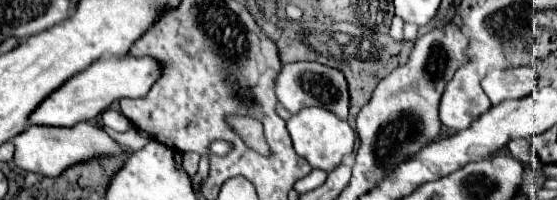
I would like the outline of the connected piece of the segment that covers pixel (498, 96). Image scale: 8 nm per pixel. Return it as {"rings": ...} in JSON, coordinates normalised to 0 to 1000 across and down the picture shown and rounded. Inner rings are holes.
{"rings":[[[957,335],[882,355],[864,405],[864,435],[885,525],[896,525],[907,495],[946,485],[964,445],[964,425],[968,425],[968,375]]]}

